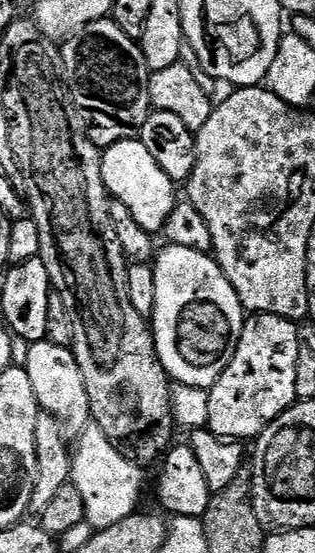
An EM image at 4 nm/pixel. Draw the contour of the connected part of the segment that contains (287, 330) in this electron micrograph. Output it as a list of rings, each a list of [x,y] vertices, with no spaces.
[[[253,314],[246,317],[245,327],[239,336],[239,344],[235,348],[231,364],[227,364],[217,383],[208,389],[211,416],[207,428],[215,436],[230,440],[256,439],[288,406],[298,401],[295,392],[295,360],[299,360],[297,328],[296,321],[280,318],[274,314]]]

